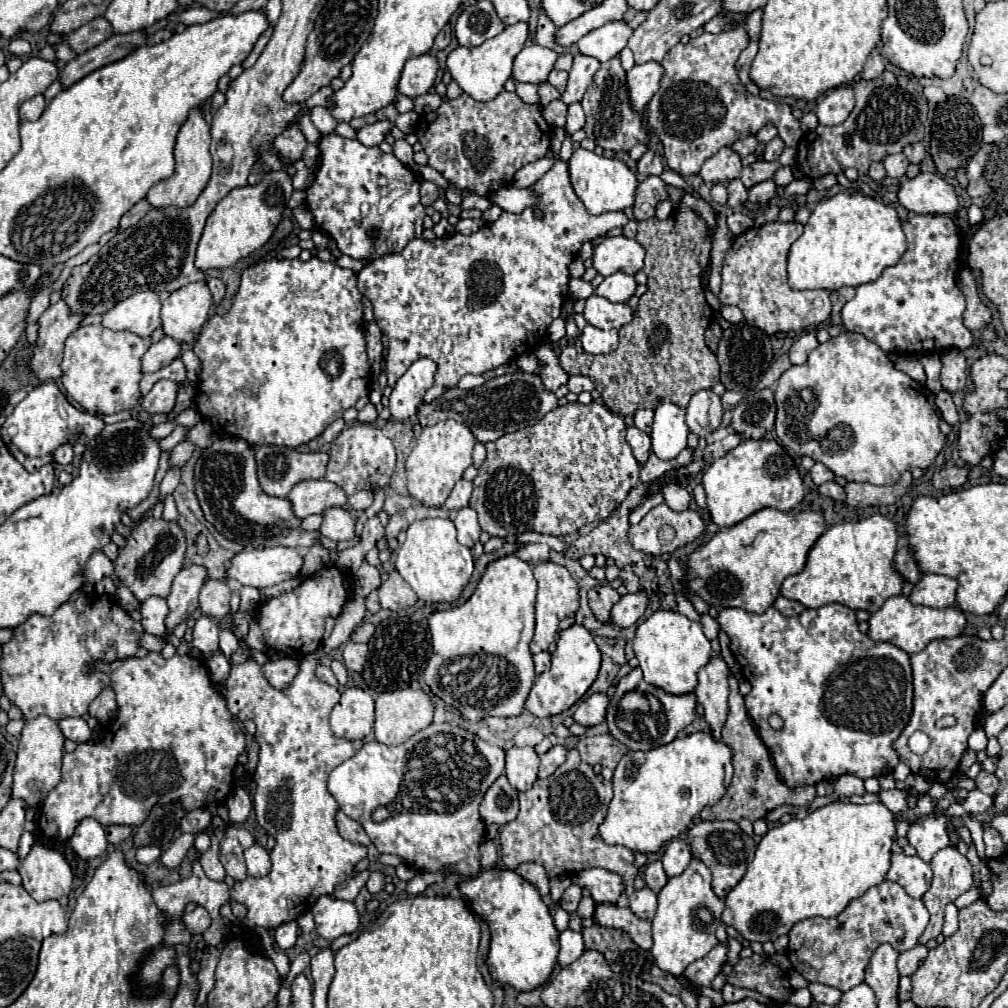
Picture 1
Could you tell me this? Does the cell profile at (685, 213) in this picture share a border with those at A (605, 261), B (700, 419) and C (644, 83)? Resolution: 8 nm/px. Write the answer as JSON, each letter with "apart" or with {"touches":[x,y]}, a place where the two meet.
{"A":{"touches":[644,251]},"B":{"touches":[695,393]},"C":"apart"}

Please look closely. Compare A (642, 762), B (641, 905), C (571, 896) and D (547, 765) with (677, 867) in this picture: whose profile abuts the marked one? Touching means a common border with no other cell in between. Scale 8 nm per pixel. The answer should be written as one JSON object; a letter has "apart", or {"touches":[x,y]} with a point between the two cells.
{"A":{"touches":[668,842]},"B":"apart","C":"apart","D":"apart"}

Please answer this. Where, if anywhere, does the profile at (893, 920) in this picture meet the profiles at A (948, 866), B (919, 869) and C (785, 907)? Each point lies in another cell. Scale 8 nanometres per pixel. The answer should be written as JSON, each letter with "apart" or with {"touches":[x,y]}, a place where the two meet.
{"A":{"touches":[928,920]},"B":{"touches":[903,888]},"C":{"touches":[840,912]}}

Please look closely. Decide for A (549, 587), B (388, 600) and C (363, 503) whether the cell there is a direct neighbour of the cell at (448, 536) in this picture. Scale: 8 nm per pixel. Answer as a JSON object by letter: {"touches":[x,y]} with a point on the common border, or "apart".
{"A":"apart","B":{"touches":[407,582]},"C":"apart"}

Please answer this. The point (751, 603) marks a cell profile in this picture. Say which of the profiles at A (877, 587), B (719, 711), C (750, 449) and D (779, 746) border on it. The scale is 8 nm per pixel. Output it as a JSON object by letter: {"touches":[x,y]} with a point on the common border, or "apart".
{"A":{"touches":[804,564]},"B":"apart","C":{"touches":[757,511]},"D":{"touches":[746,609]}}

